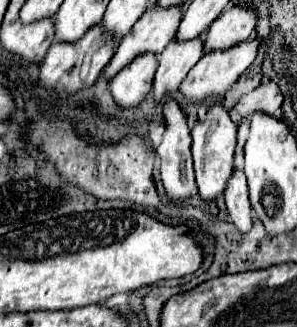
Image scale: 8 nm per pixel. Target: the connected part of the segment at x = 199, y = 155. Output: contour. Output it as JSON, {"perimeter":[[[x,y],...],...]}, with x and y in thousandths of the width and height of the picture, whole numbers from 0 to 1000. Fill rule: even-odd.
{"perimeter":[[[724,318],[697,343],[690,373],[657,379],[657,391],[643,398],[643,422],[650,422],[643,459],[657,489],[657,544],[663,544],[670,599],[684,612],[724,612],[758,587],[764,557],[785,532],[785,453],[798,434],[798,379],[785,379],[771,343],[751,324]]]}

